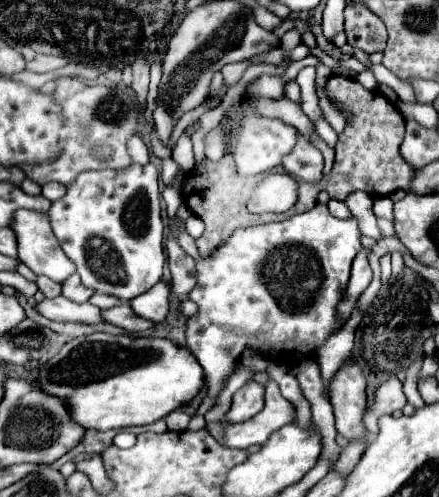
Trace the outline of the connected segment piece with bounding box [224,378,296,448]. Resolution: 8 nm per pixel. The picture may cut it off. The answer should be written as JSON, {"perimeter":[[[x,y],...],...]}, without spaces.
{"perimeter":[[[270,378],[266,382],[266,406],[260,410],[260,414],[256,414],[254,418],[250,418],[246,422],[238,422],[238,424],[224,422],[224,444],[228,448],[248,448],[252,444],[264,444],[274,430],[280,430],[282,426],[286,426],[288,422],[294,420],[294,412],[296,412],[294,406],[286,398],[282,398],[278,384]]]}

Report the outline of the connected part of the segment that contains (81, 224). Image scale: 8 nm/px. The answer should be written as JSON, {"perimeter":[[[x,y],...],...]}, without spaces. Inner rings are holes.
{"perimeter":[[[132,164],[124,172],[82,172],[70,186],[64,198],[52,202],[48,210],[50,226],[58,238],[64,254],[76,264],[82,284],[100,292],[112,294],[124,302],[130,302],[142,292],[148,292],[160,278],[164,268],[164,224],[161,214],[161,193],[158,170],[154,164]]]}

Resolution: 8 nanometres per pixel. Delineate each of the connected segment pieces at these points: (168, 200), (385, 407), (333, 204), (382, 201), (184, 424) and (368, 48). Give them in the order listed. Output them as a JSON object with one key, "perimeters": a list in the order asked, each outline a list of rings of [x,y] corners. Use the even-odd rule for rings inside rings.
{"perimeters":[[[[168,186],[168,188],[164,188],[164,192],[162,192],[162,196],[164,196],[166,212],[168,214],[168,217],[169,218],[175,217],[178,208],[183,202],[180,192],[176,192],[176,188],[172,188],[172,186]]],[[[392,376],[390,380],[386,380],[378,390],[376,390],[376,400],[374,404],[366,410],[364,416],[364,426],[368,430],[368,434],[374,438],[378,432],[378,416],[384,414],[392,414],[394,410],[402,410],[406,404],[406,396],[402,392],[402,382]]],[[[330,200],[330,202],[328,202],[328,208],[330,208],[330,214],[336,216],[336,218],[340,218],[340,220],[352,216],[350,210],[348,210],[348,206],[346,206],[342,200]]],[[[378,196],[374,198],[374,214],[386,220],[394,220],[394,212],[392,212],[392,200],[388,196]]],[[[174,410],[170,412],[166,418],[166,424],[168,424],[168,430],[176,430],[176,432],[184,432],[188,428],[188,422],[190,422],[190,416],[182,410]]],[[[348,4],[346,12],[348,44],[364,50],[366,54],[382,52],[386,48],[386,26],[362,4]]]]}

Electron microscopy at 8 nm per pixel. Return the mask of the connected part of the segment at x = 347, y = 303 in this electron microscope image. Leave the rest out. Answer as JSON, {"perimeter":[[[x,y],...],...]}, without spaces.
{"perimeter":[[[364,248],[356,254],[354,262],[352,262],[352,276],[350,276],[350,282],[348,282],[348,288],[346,288],[346,298],[340,302],[340,316],[342,318],[348,318],[354,304],[356,304],[356,298],[368,288],[370,280],[372,280],[372,268],[368,264],[368,254],[370,254],[370,248]]]}

